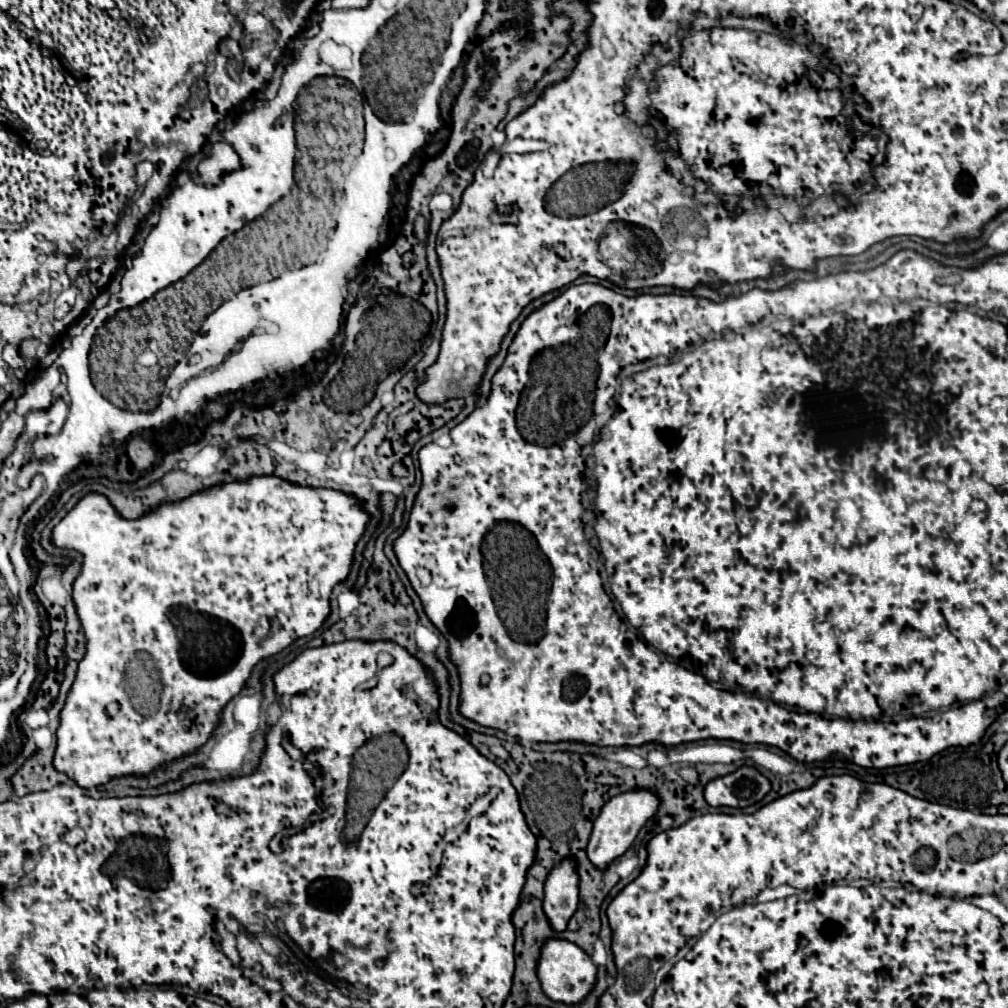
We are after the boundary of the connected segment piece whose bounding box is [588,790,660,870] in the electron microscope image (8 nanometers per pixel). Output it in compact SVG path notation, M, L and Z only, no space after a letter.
M634 790L634 792L626 792L620 796L614 796L600 812L600 816L594 822L594 830L588 842L588 858L592 860L592 864L598 870L606 870L616 858L620 858L630 844L634 842L634 838L638 836L640 828L646 824L646 820L650 820L656 810L658 810L658 798L648 792L648 790Z

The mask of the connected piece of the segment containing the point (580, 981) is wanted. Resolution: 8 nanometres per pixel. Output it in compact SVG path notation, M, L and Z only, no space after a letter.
M548 940L542 948L542 956L538 962L538 978L542 982L542 988L546 996L550 996L554 1002L562 1004L580 1004L596 984L596 964L590 960L590 956L578 948L576 944L568 940Z

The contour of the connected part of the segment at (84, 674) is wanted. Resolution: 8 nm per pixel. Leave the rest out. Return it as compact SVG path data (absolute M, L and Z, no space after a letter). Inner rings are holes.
M254 476L248 482L232 482L232 484L216 486L198 492L180 504L160 506L140 520L120 518L116 510L110 506L108 498L102 494L84 496L66 514L66 518L52 530L52 538L56 546L72 548L84 554L82 572L74 582L74 604L86 632L86 650L88 650L84 660L78 666L76 682L68 694L66 710L62 710L62 722L58 728L58 748L54 754L54 768L68 774L72 780L78 782L78 786L92 788L108 782L114 776L124 776L124 774L144 776L160 762L190 754L198 746L202 746L210 738L218 722L218 712L226 706L226 702L232 696L236 696L246 686L252 668L262 658L284 650L300 636L308 636L322 626L322 622L330 614L328 596L332 588L348 576L352 566L352 552L356 542L364 534L366 522L368 522L368 514L362 510L360 502L354 496L348 496L338 490L326 490L326 488L320 490L304 488L280 480L276 476ZM108 706L116 706L118 712L110 716Z

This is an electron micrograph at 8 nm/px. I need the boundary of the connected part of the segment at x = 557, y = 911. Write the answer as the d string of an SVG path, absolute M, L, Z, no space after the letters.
M566 858L556 866L546 880L544 888L544 914L552 924L554 932L568 928L568 920L578 908L578 874L576 862Z

